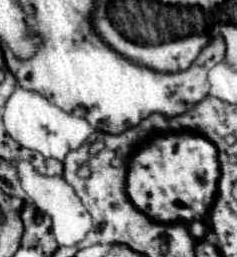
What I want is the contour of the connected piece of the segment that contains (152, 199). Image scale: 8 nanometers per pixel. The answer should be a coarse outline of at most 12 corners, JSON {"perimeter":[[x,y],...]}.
{"perimeter":[[198,132],[134,150],[128,196],[156,222],[204,218],[218,150]]}

